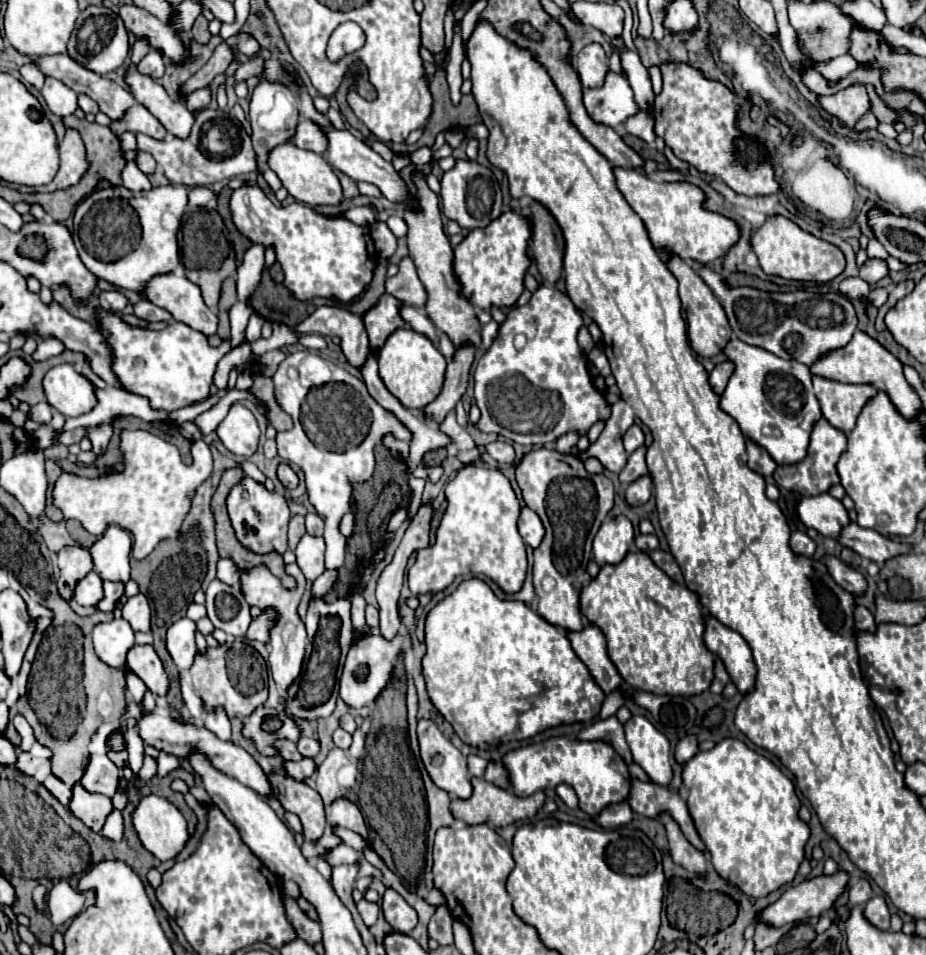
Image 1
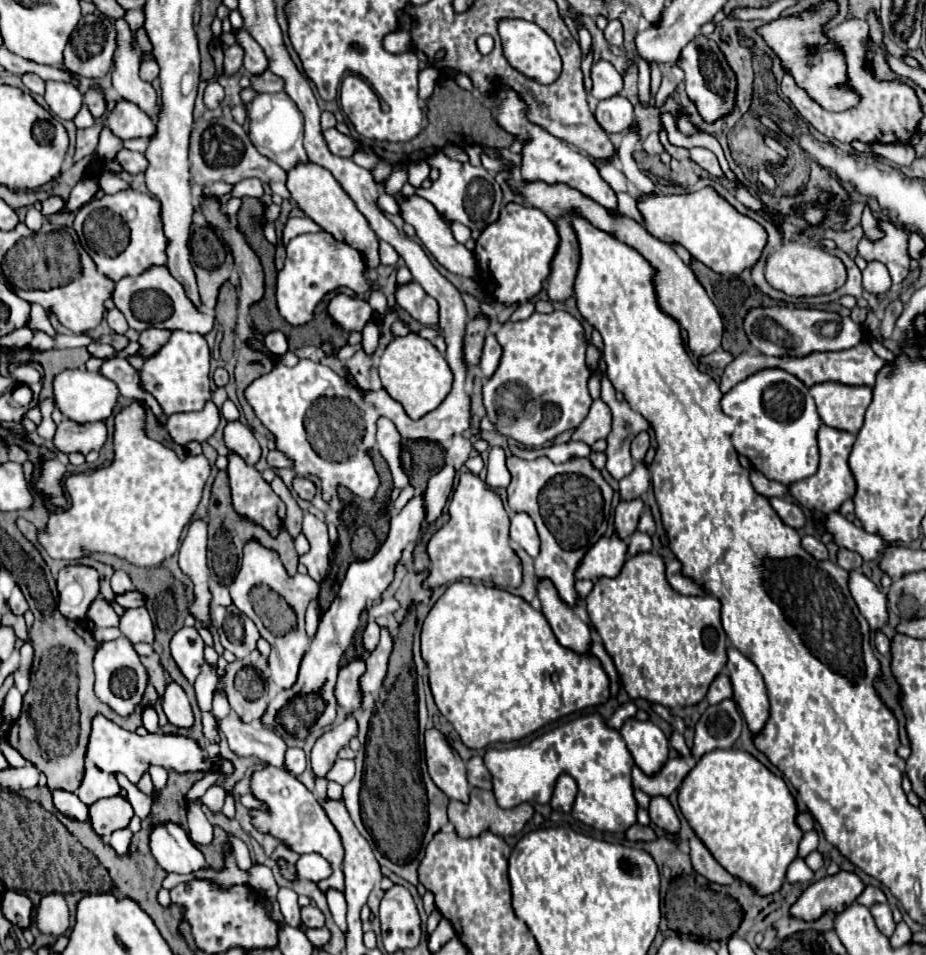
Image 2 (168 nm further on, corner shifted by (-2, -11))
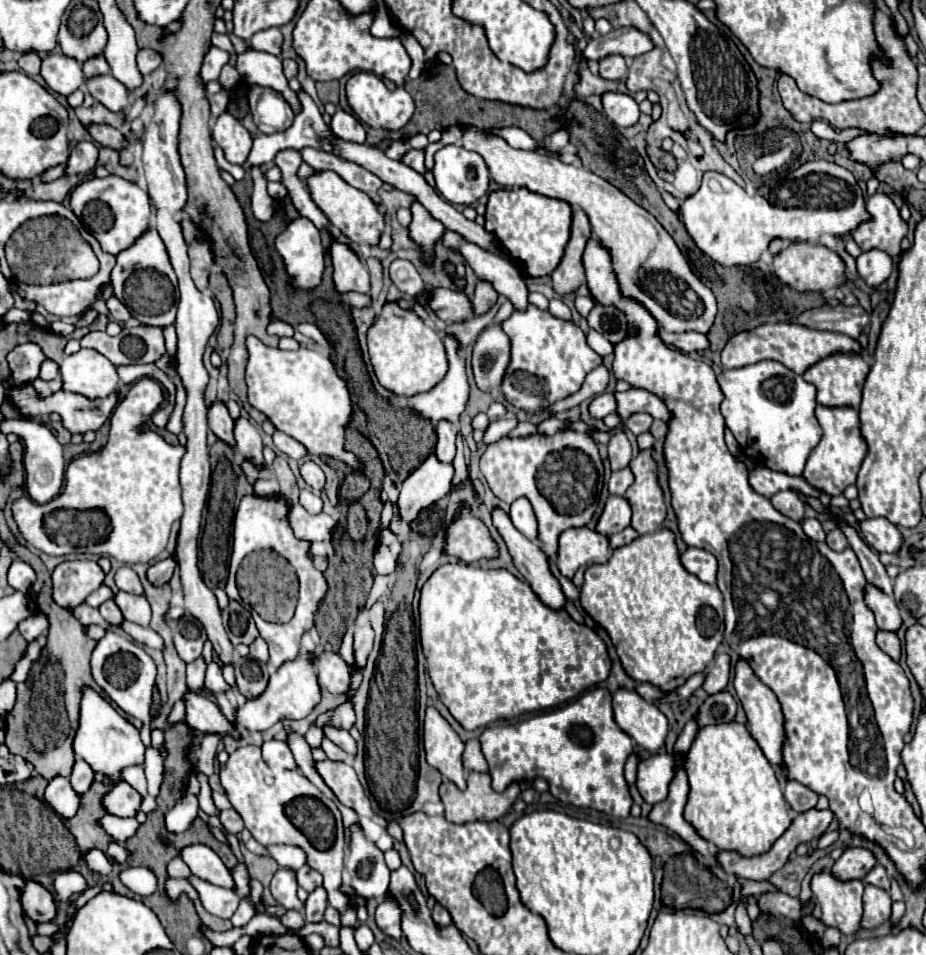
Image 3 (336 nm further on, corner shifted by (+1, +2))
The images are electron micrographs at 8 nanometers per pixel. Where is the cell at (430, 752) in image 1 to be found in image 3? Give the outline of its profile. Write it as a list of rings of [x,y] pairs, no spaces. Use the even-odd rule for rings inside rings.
[[[426,709],[424,719],[424,751],[428,765],[448,777],[458,789],[466,787],[466,775],[462,769],[464,743],[448,721],[434,709]]]

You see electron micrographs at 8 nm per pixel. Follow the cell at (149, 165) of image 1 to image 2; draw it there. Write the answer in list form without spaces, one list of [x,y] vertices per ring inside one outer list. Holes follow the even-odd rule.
[[[121,148],[115,156],[115,160],[121,164],[123,170],[131,172],[131,174],[139,174],[139,172],[145,172],[147,170],[147,160],[141,152],[133,152],[133,150],[127,150],[127,148]]]

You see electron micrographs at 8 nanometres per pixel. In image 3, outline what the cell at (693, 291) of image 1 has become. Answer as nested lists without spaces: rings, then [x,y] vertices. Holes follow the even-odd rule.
[[[464,127],[464,147],[476,151],[486,161],[490,177],[502,187],[524,187],[532,193],[580,207],[592,223],[592,233],[612,253],[622,293],[640,301],[654,315],[660,327],[672,333],[710,331],[716,317],[716,297],[712,295],[712,289],[704,287],[704,283],[694,275],[686,257],[658,219],[636,205],[620,189],[584,167],[566,165],[556,157],[538,155],[534,151],[512,149],[504,139],[494,135],[484,137],[476,127]]]

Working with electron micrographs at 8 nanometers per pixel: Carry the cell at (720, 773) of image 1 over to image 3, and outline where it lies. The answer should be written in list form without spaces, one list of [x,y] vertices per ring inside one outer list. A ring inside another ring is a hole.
[[[734,721],[734,723],[722,723],[722,725],[708,725],[700,729],[684,759],[684,769],[690,783],[690,793],[684,807],[684,819],[696,827],[698,835],[714,843],[718,849],[736,851],[744,857],[762,855],[762,853],[768,853],[774,841],[790,827],[792,819],[788,813],[786,799],[782,795],[782,785],[772,765],[760,751],[758,743],[752,739],[746,725],[740,725]]]

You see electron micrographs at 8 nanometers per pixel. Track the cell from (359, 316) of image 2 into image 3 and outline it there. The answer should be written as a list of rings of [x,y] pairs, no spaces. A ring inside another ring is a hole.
[[[332,243],[332,279],[336,283],[336,291],[340,293],[368,293],[370,291],[370,275],[364,263],[356,257],[356,253],[342,245],[342,243]]]

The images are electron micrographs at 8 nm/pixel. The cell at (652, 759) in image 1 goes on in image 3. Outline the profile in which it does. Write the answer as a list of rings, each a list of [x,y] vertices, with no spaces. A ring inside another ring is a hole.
[[[620,689],[612,699],[614,719],[642,749],[660,751],[668,733],[668,719],[654,703],[644,701],[636,691]]]

